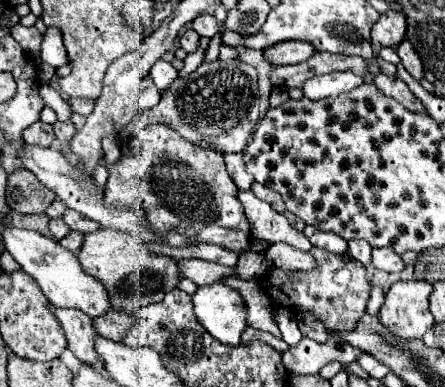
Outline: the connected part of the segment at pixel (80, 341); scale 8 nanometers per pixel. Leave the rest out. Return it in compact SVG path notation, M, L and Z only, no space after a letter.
M52 310L60 318L64 334L68 338L68 348L76 354L76 358L94 368L102 368L102 358L94 350L94 340L98 338L98 332L92 326L92 318L76 310Z

